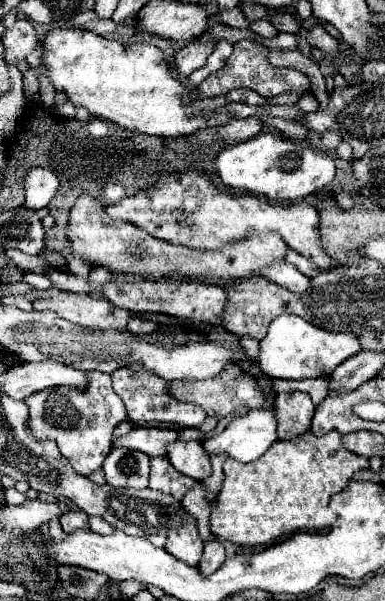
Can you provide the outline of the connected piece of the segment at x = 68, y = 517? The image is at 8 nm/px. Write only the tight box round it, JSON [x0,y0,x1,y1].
[60,509,88,533]

